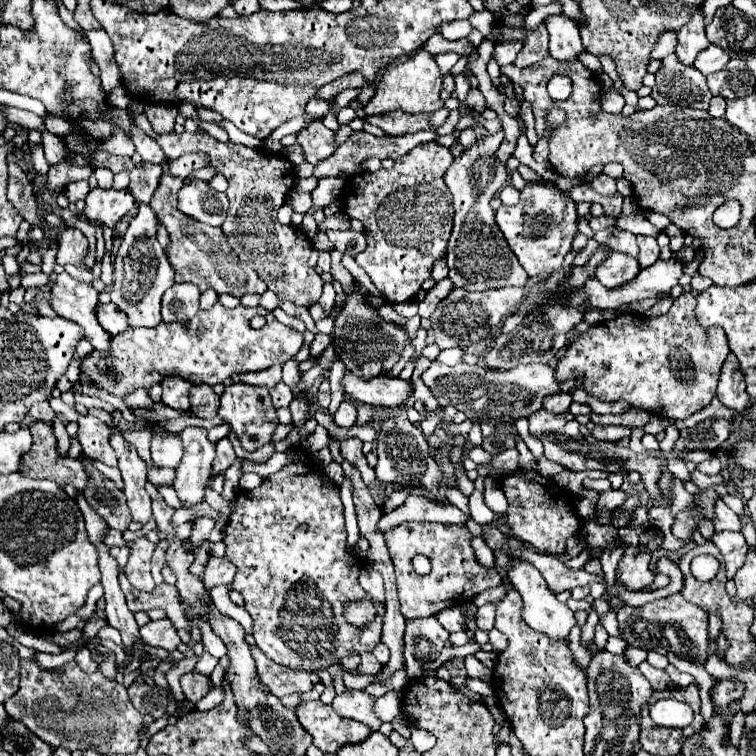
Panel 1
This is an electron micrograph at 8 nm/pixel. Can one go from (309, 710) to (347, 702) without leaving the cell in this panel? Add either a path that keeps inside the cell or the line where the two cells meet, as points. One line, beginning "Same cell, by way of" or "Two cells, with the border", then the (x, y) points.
Two cells, with the border (331, 705), (338, 715), (367, 725), (371, 732)

